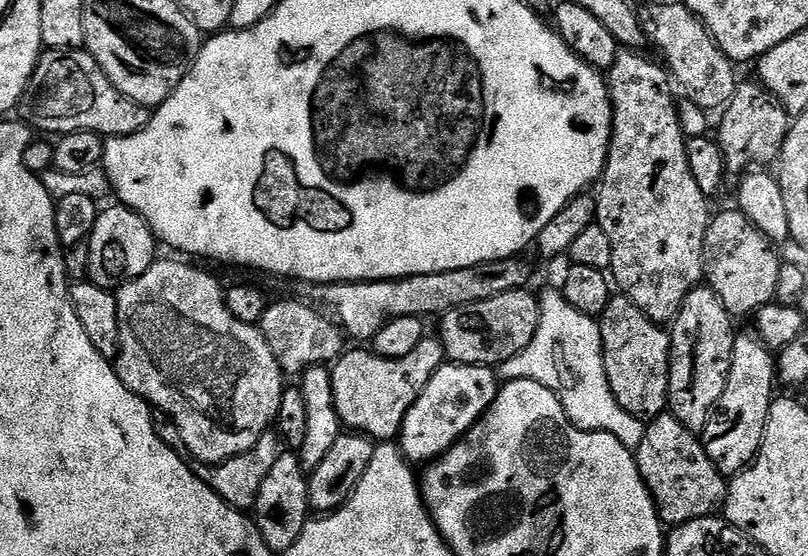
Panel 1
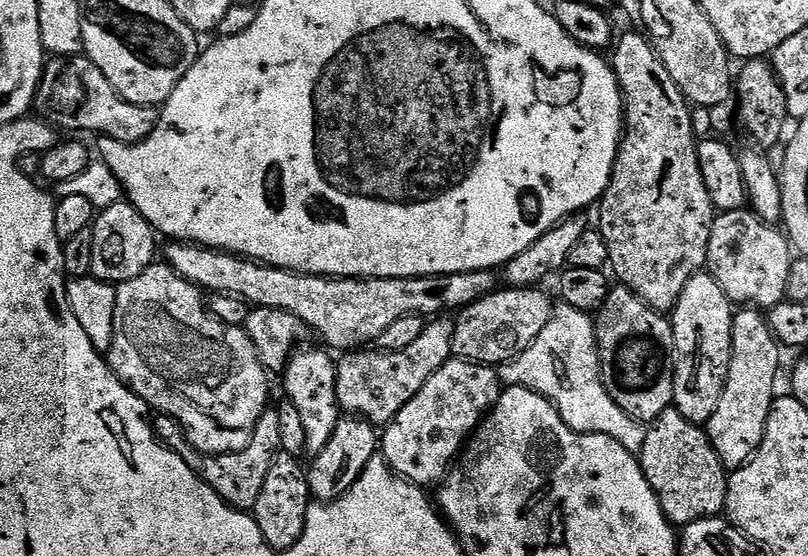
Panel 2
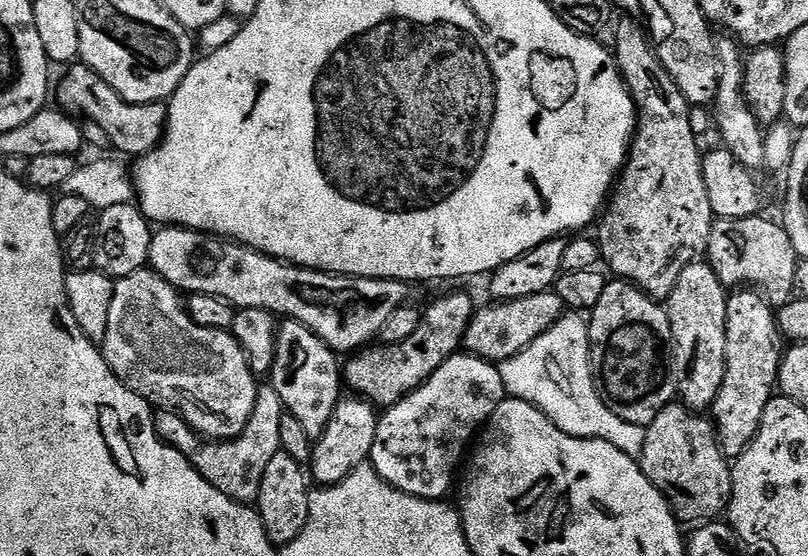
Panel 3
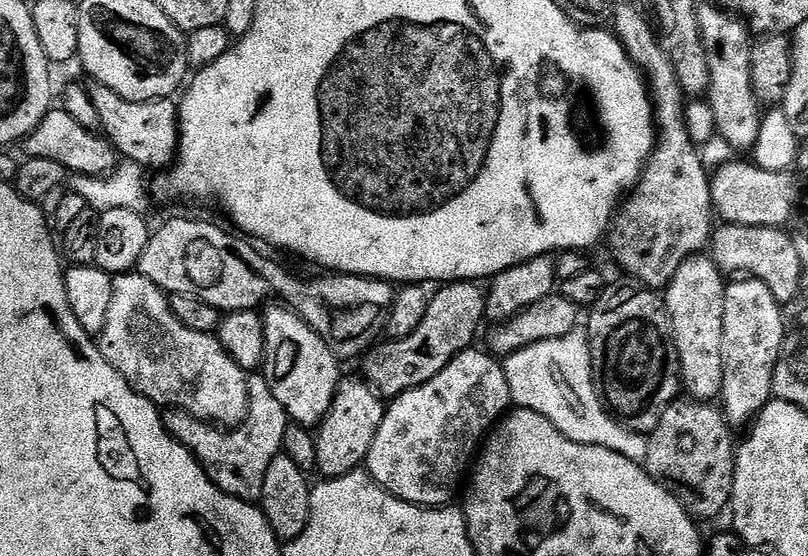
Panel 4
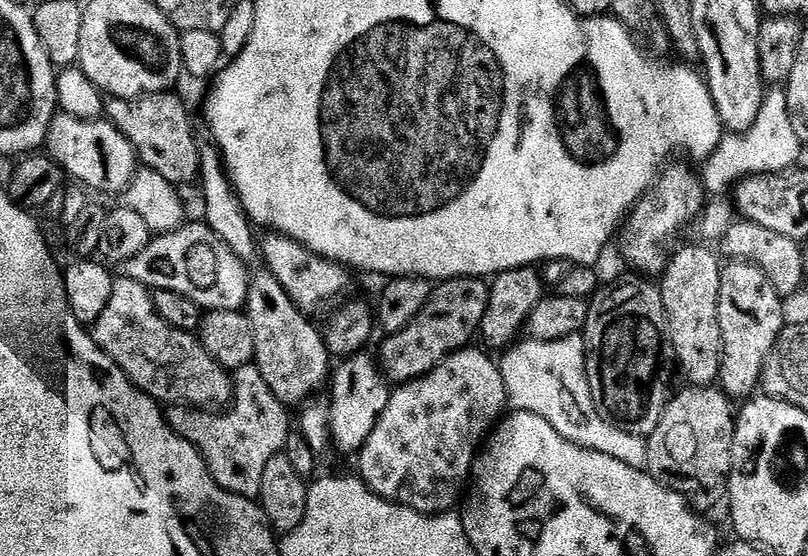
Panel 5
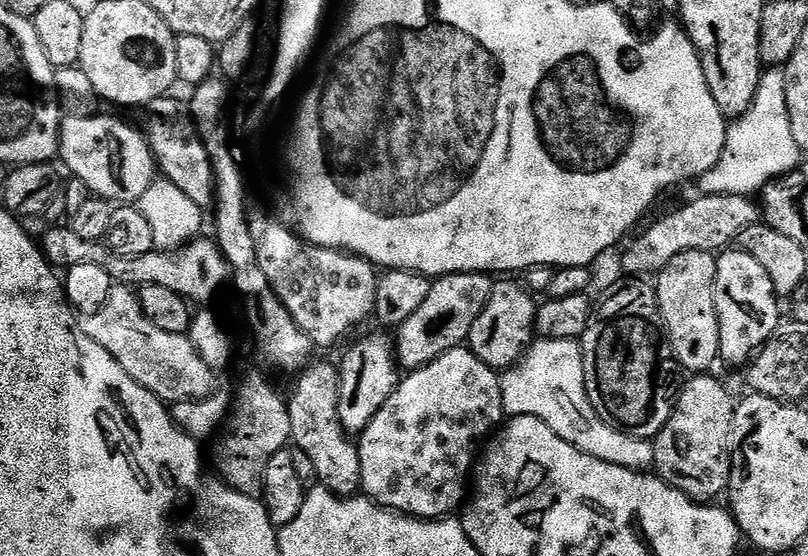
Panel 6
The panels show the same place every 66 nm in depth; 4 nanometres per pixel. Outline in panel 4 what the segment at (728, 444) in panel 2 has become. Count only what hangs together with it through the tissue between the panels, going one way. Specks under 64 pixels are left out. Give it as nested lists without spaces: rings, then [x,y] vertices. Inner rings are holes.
[[[752,276],[736,278],[724,290],[722,310],[722,390],[718,397],[724,417],[733,429],[751,425],[757,414],[773,399],[772,383],[778,354],[784,345],[785,309],[774,298],[766,282]]]

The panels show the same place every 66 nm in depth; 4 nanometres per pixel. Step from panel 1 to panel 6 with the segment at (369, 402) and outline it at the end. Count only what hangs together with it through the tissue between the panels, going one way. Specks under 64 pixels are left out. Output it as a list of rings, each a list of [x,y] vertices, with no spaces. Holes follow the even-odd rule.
[[[455,272],[433,279],[426,302],[422,302],[421,308],[410,314],[395,333],[399,367],[404,370],[425,368],[430,362],[442,358],[442,354],[467,345],[470,330],[474,322],[478,322],[478,314],[482,314],[486,302],[490,302],[493,283],[493,277],[482,272]]]

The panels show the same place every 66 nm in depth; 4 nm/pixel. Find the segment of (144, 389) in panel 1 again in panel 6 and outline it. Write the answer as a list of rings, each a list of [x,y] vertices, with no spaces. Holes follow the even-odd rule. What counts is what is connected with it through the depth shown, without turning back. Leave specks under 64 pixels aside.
[[[113,283],[102,310],[83,317],[82,327],[84,333],[94,338],[94,342],[98,342],[98,346],[102,346],[102,350],[106,350],[106,354],[110,354],[110,358],[138,382],[138,386],[150,390],[150,394],[169,405],[183,400],[201,400],[213,391],[213,369],[202,362],[187,335],[158,330],[158,326],[146,318],[139,295],[127,284]]]

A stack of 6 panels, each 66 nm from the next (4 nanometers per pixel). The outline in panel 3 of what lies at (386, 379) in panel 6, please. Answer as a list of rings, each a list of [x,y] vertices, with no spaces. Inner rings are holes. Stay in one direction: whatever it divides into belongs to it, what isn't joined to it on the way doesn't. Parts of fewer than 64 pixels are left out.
[[[345,395],[338,402],[338,406],[334,406],[334,414],[330,414],[326,430],[312,445],[311,479],[317,485],[327,486],[350,478],[355,468],[369,463],[374,446],[374,434],[378,434],[377,409],[355,395]]]

